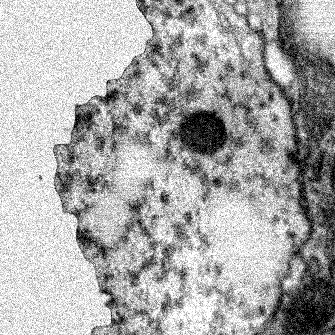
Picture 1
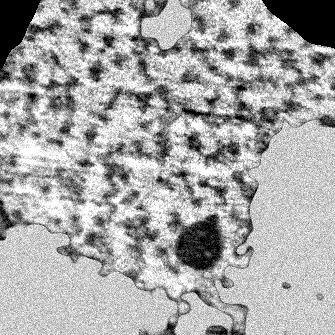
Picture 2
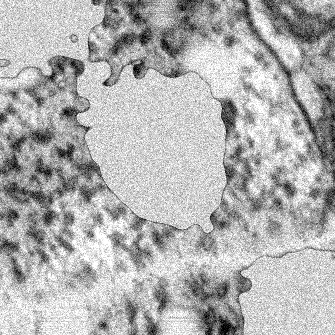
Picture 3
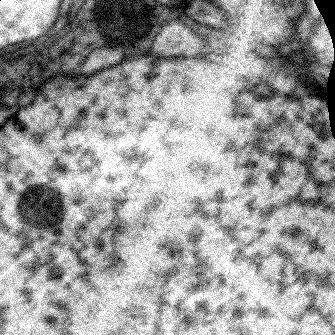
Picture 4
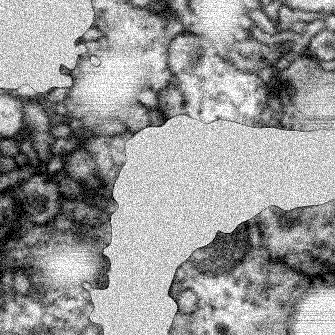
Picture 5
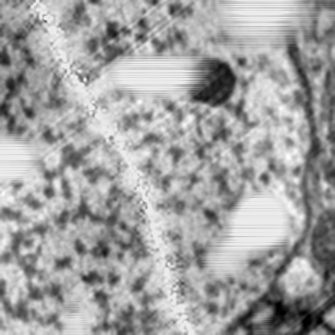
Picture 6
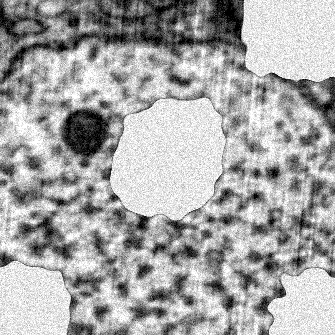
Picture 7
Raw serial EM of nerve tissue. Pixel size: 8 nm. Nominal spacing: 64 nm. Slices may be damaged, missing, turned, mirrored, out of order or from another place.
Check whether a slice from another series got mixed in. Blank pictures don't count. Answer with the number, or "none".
5

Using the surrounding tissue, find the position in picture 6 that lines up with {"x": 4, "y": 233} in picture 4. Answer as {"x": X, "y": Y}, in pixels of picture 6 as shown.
{"x": 203, "y": 37}

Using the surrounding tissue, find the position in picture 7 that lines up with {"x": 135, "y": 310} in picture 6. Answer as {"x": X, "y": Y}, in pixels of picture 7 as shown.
{"x": 283, "y": 234}

